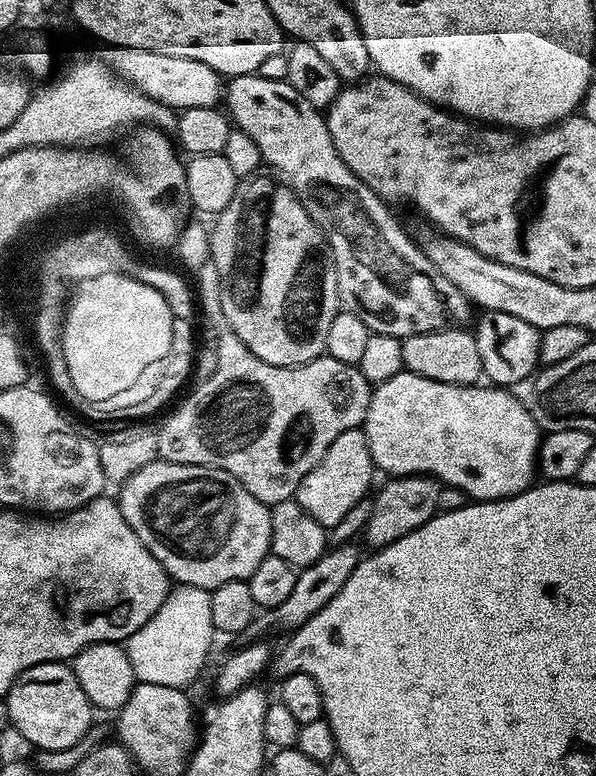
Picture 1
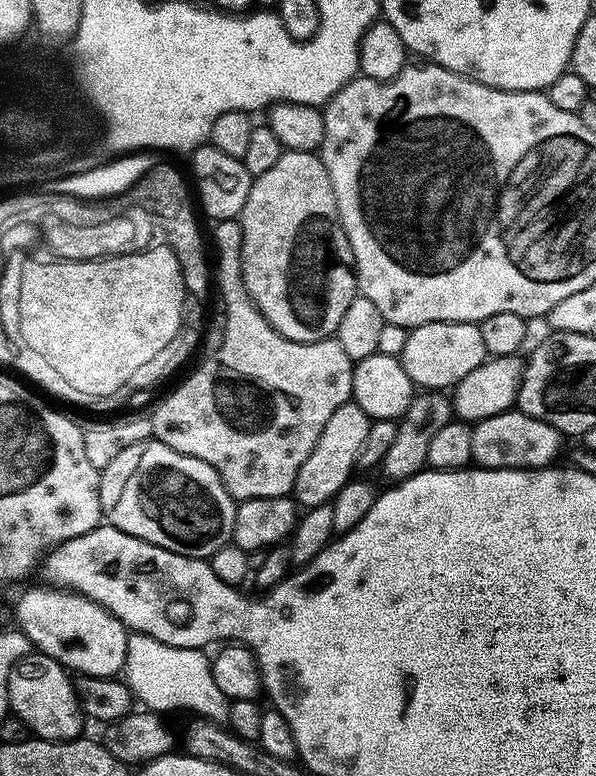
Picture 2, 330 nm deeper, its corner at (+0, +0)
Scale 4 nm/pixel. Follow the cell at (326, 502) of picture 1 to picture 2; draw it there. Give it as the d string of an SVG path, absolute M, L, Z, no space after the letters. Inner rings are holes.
M355 402L338 406L334 414L330 414L330 422L322 428L322 434L310 450L310 458L302 462L302 470L298 470L298 478L294 478L291 495L297 505L305 509L323 504L331 504L337 494L353 479L360 463L360 451L368 437L370 417L364 413Z

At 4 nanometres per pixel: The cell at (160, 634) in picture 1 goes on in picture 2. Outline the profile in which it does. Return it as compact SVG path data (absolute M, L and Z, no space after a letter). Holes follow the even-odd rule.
M132 632L126 646L126 662L122 669L122 679L132 691L133 697L140 700L145 709L157 714L169 714L179 708L196 712L197 717L213 720L224 726L228 722L228 696L218 690L212 673L209 653L203 648L179 648L166 646L158 638L141 632Z

